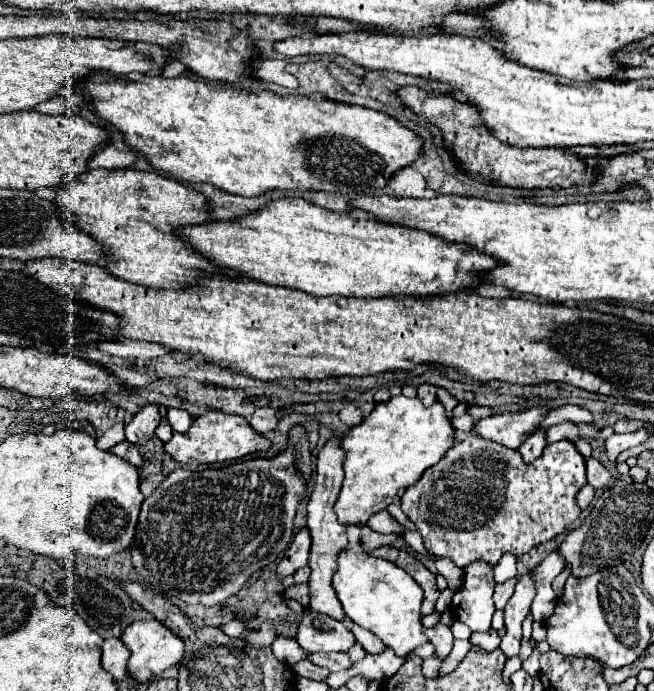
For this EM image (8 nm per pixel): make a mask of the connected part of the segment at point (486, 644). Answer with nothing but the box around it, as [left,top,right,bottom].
[471,630,501,650]

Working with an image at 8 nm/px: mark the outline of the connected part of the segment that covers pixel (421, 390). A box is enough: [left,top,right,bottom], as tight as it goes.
[417,384,437,406]

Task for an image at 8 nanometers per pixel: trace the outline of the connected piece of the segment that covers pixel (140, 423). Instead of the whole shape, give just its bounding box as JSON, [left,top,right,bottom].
[125,404,161,446]

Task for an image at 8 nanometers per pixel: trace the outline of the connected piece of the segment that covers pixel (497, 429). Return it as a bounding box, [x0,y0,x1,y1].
[475,406,549,448]

